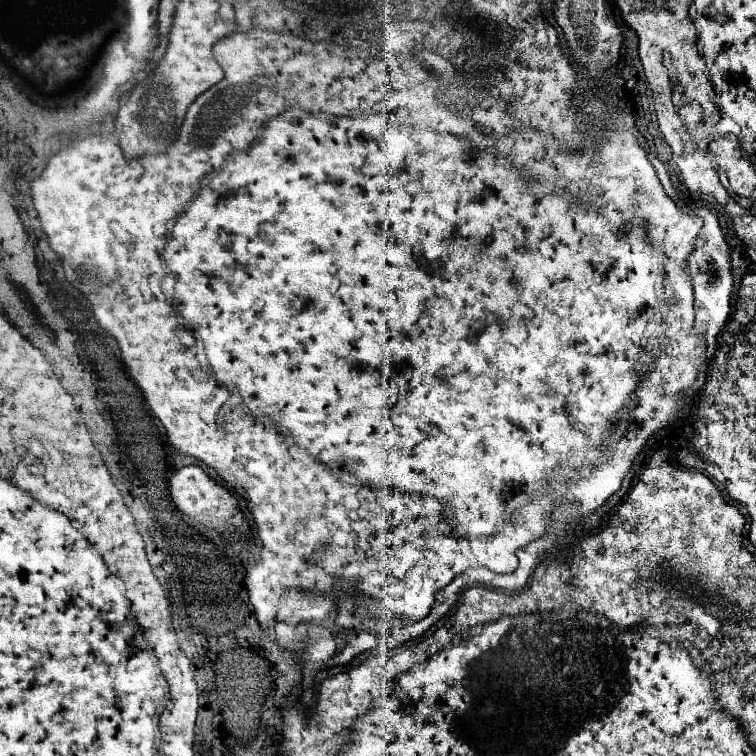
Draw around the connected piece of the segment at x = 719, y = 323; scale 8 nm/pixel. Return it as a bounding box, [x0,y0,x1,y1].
[687,207,733,333]

